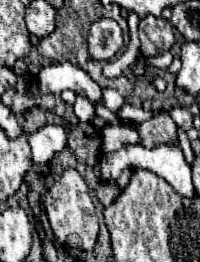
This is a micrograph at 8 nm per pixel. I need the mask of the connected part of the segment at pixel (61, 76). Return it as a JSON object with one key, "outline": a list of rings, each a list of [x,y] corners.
{"outline":[[[72,60],[52,62],[48,66],[42,66],[38,74],[38,82],[42,92],[62,94],[64,90],[74,90],[76,94],[86,96],[90,102],[102,102],[100,86],[88,76],[88,72],[84,72]]]}

